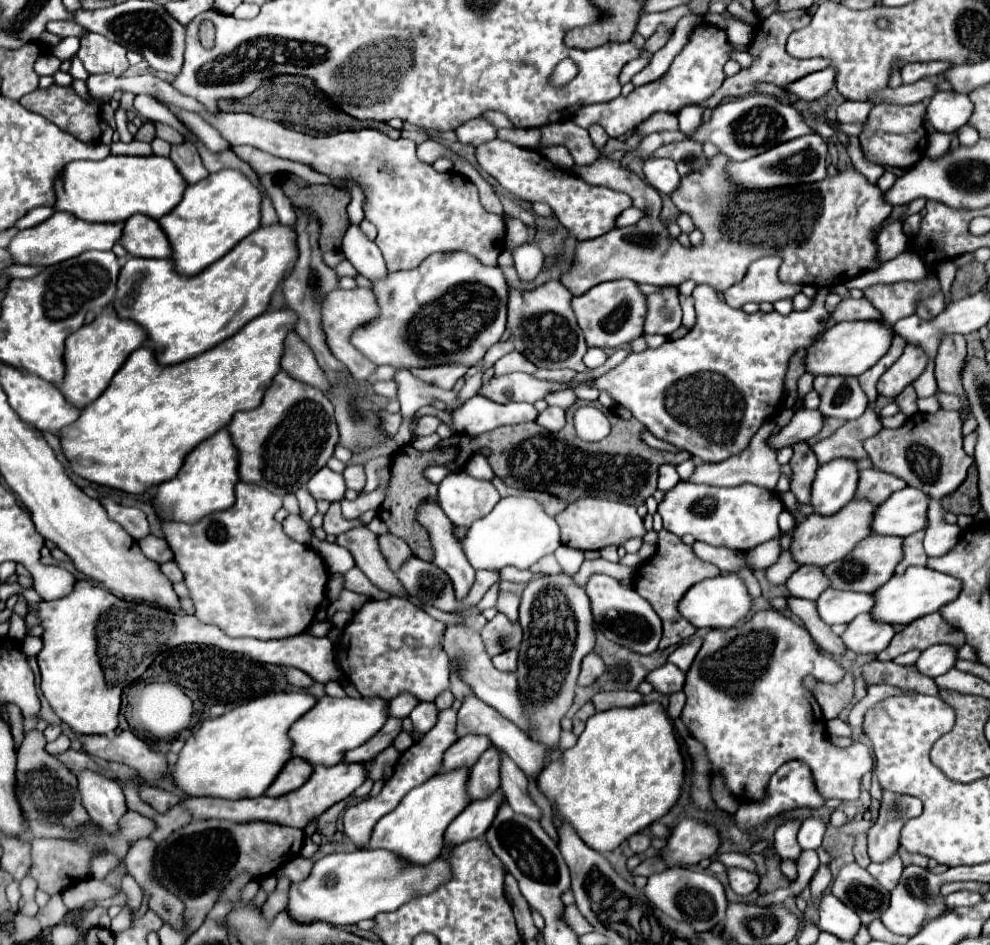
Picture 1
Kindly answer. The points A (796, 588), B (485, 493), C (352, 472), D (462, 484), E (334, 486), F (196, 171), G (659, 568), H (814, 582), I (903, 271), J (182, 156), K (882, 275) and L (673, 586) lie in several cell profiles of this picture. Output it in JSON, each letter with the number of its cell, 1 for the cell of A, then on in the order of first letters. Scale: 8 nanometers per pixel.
{"A":1,"B":2,"C":3,"D":2,"E":4,"F":5,"G":6,"H":1,"I":7,"J":5,"K":7,"L":6}

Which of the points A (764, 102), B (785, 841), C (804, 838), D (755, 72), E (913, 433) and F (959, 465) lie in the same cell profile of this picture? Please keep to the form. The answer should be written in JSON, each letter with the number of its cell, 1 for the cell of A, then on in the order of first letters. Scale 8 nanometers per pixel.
{"A":1,"B":2,"C":3,"D":4,"E":5,"F":5}

